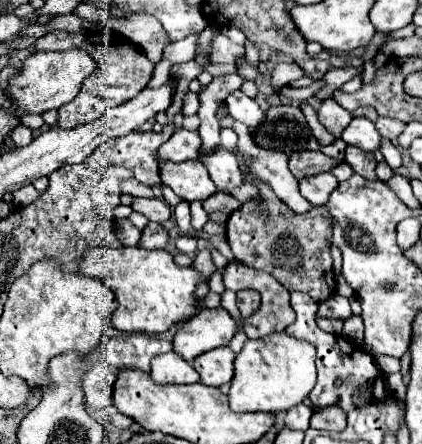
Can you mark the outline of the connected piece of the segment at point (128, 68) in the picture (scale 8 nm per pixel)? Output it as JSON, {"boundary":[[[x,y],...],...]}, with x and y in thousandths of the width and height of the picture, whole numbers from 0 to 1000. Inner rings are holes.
{"boundary":[[[254,65],[235,70],[197,70],[197,74],[159,74],[159,70],[121,70],[83,92],[88,115],[164,115],[164,110],[192,110],[220,128],[230,142],[230,155],[197,182],[182,218],[168,232],[154,232],[140,241],[140,268],[135,286],[149,291],[178,291],[187,282],[216,277],[235,268],[254,245],[277,241],[296,232],[301,223],[315,223],[358,178],[363,142],[348,133],[344,115],[325,101],[315,101],[306,88],[258,74]]]}

